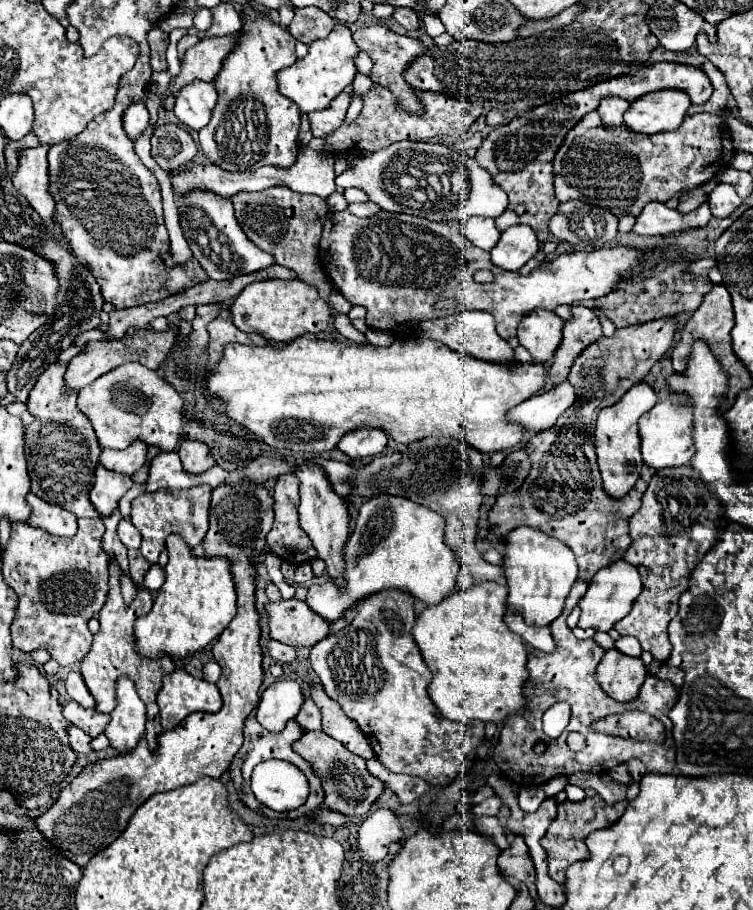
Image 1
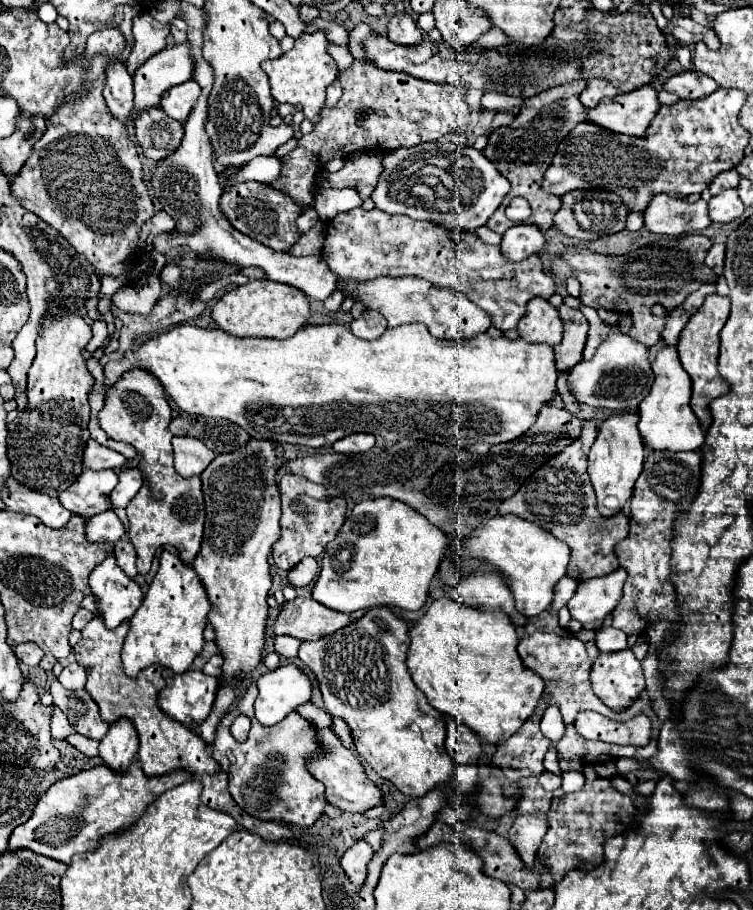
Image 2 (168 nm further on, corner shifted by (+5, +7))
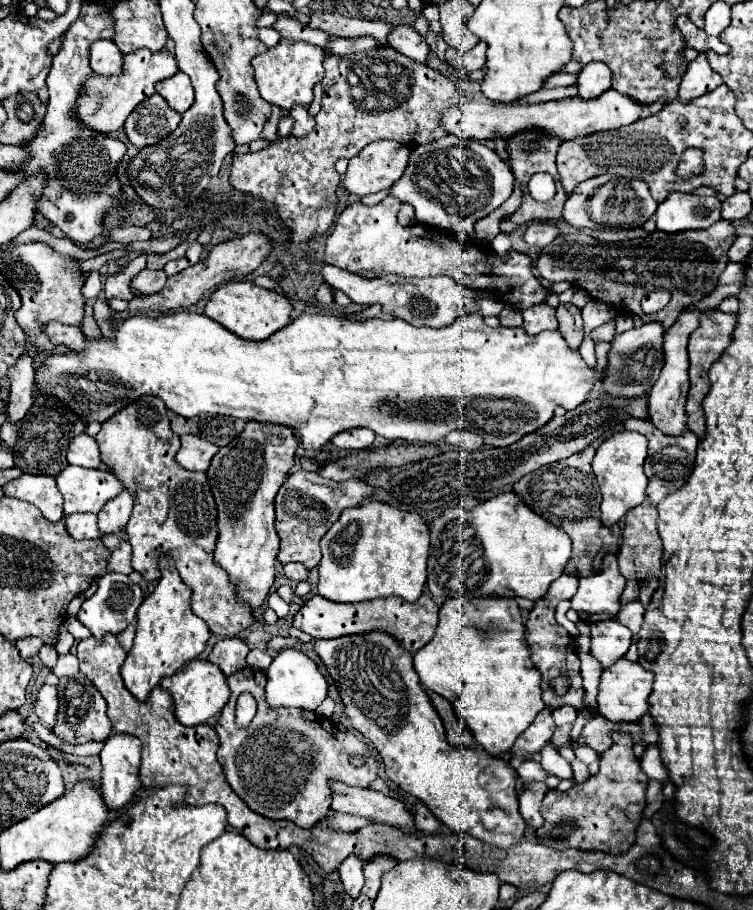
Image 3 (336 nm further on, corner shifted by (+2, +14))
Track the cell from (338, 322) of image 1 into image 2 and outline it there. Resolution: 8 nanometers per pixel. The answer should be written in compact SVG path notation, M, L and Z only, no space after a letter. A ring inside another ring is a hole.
M257 181L239 183L221 195L219 207L221 207L223 215L227 217L227 221L237 231L271 247L273 251L287 251L299 239L295 221L301 215L301 207L297 203L293 203L289 195L283 195L281 191L275 191L269 185L263 185Z

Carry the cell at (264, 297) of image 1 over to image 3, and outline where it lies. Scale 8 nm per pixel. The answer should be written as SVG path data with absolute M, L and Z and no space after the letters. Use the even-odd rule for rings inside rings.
M234 280L234 282L220 286L210 296L210 300L204 308L204 314L240 338L264 340L292 322L292 304L284 294L280 294L276 290L266 290L262 286L254 286L254 282L250 282L250 280Z

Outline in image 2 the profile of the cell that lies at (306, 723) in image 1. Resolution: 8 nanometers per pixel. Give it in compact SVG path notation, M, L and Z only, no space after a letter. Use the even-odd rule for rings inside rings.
M307 703L307 705L299 707L299 709L297 709L297 713L299 713L301 717L305 717L305 719L307 719L311 725L315 725L317 729L331 727L331 721L333 721L333 717L331 717L327 711L323 711L323 709L315 707L313 703Z

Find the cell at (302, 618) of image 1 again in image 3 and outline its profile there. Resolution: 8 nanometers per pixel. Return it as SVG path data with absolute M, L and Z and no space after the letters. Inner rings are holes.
M422 594L416 602L404 602L398 598L378 598L370 602L358 602L358 604L338 604L332 600L326 600L322 596L312 596L302 608L296 612L292 626L310 634L316 638L338 638L346 634L362 634L370 630L386 630L392 636L400 640L400 644L416 654L428 640L434 636L438 624L438 606L432 602L430 596Z

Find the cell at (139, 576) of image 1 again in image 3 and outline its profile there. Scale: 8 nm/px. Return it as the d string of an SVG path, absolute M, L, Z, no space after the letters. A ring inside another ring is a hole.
M122 540L118 548L110 554L108 560L108 572L120 572L120 574L130 574L132 572L132 548L128 540Z

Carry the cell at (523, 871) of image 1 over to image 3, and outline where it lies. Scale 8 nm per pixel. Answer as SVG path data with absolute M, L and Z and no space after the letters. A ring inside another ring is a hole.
M534 782L530 786L524 788L522 796L520 796L520 814L524 816L524 820L536 830L544 824L544 818L540 814L540 808L542 808L542 800L544 800L544 794L548 792L546 784L542 782Z

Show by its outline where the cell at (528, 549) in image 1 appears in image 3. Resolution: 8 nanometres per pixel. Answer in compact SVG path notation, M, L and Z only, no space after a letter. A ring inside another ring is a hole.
M514 492L498 494L472 510L448 510L430 524L430 534L432 544L428 558L428 588L432 596L444 598L480 598L492 592L498 596L506 596L510 590L512 596L522 596L536 602L548 592L550 584L564 574L564 566L570 560L572 552L568 534L532 512Z

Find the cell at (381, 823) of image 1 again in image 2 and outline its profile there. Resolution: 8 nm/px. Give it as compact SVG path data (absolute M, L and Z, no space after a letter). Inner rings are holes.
M359 839L355 841L347 851L345 855L341 857L341 867L347 875L347 879L355 885L355 887L361 887L365 883L365 877L367 877L367 863L369 859L373 857L373 849L367 841Z

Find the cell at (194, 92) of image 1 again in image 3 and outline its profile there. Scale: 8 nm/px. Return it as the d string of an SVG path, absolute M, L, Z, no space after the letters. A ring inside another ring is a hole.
M178 72L174 74L172 78L166 78L158 84L156 92L160 96L166 98L166 102L178 112L178 114L184 114L192 102L194 102L194 90L192 90L192 82L190 78L184 74L184 72Z

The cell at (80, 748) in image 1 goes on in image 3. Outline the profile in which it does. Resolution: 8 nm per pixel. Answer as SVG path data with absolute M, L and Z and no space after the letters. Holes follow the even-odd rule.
M44 684L38 692L38 700L36 700L36 714L40 716L40 720L52 728L58 722L58 690L56 686L48 686Z

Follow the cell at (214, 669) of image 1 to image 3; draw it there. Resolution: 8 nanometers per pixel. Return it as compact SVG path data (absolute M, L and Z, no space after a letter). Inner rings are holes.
M220 638L212 648L208 660L216 664L224 676L232 676L246 668L248 646L240 638Z

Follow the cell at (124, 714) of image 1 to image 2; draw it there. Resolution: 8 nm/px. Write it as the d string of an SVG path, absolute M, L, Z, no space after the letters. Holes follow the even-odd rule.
M119 719L109 727L109 733L99 741L99 757L115 773L125 773L137 757L137 731L127 719Z

